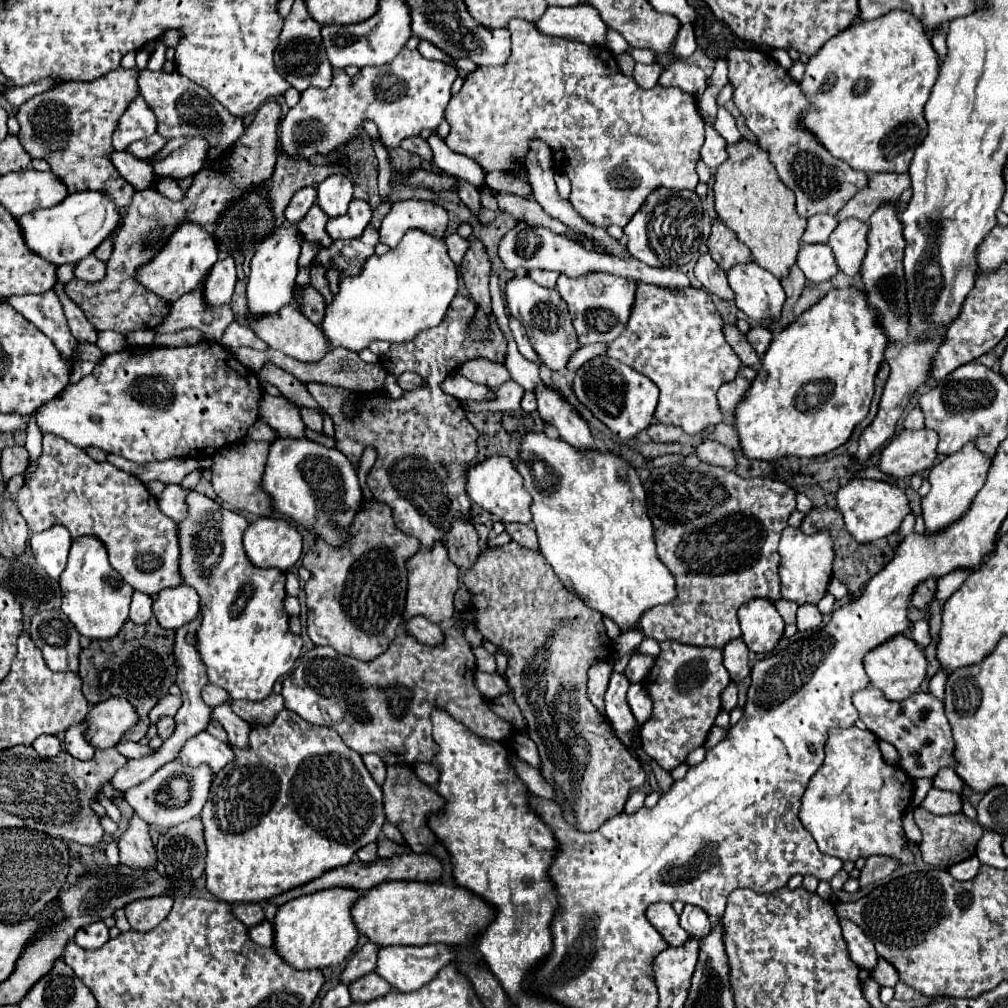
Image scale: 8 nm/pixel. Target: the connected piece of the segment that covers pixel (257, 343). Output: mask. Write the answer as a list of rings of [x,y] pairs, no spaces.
[[[236,320],[226,328],[220,344],[226,350],[230,350],[230,352],[238,350],[240,346],[248,346],[248,348],[254,348],[254,350],[260,350],[260,352],[266,352],[268,350],[268,346],[258,336],[254,336],[254,332],[248,326],[238,324]]]

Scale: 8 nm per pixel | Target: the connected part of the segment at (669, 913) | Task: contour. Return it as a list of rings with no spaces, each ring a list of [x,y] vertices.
[[[650,904],[646,910],[646,918],[650,920],[650,924],[664,936],[664,940],[670,946],[680,946],[682,942],[686,942],[690,936],[680,928],[678,924],[678,916],[672,908],[672,904]]]

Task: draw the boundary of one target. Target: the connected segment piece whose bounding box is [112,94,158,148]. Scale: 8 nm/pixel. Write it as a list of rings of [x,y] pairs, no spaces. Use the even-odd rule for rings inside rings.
[[[138,94],[130,102],[130,106],[122,114],[122,118],[118,120],[118,126],[116,126],[114,138],[112,138],[112,146],[114,148],[128,148],[134,140],[142,140],[146,136],[156,134],[156,126],[158,126],[156,114],[146,104],[144,96]]]

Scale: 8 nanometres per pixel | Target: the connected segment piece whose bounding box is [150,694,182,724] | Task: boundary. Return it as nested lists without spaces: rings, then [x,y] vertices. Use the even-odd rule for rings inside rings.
[[[166,694],[164,698],[160,698],[160,702],[150,710],[150,722],[158,724],[160,718],[164,716],[174,716],[178,712],[178,706],[182,706],[182,700],[178,696]]]

